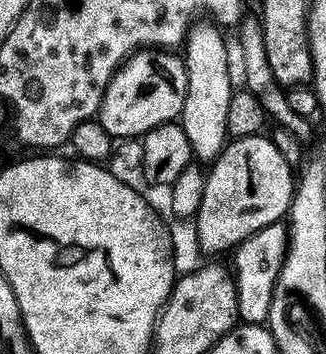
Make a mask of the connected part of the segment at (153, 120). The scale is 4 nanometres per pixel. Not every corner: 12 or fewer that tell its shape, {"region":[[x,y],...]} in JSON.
{"region":[[139,49],[111,77],[96,121],[115,140],[175,122],[186,65]]}

